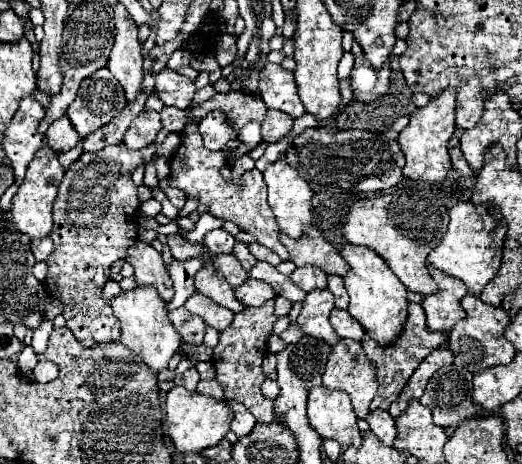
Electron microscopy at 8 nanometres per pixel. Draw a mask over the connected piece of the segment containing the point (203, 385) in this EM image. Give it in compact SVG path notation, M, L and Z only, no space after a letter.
M199 380L197 384L197 390L201 394L207 394L207 396L215 396L215 398L225 398L223 396L223 388L217 380Z

